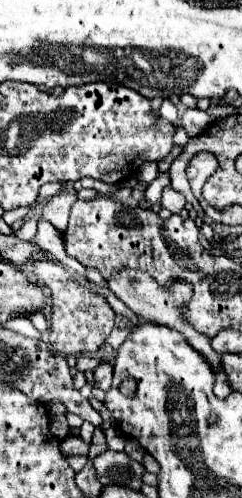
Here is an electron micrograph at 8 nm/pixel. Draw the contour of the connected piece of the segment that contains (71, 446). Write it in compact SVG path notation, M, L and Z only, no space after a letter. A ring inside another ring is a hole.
M68 434L68 438L64 438L62 442L62 454L70 456L70 454L80 454L80 456L88 456L90 444L84 442L80 436L72 436Z

